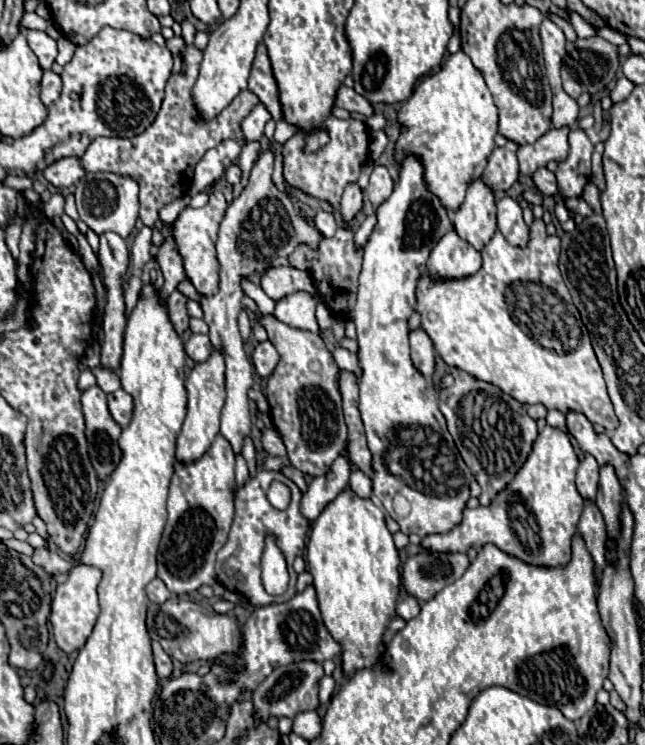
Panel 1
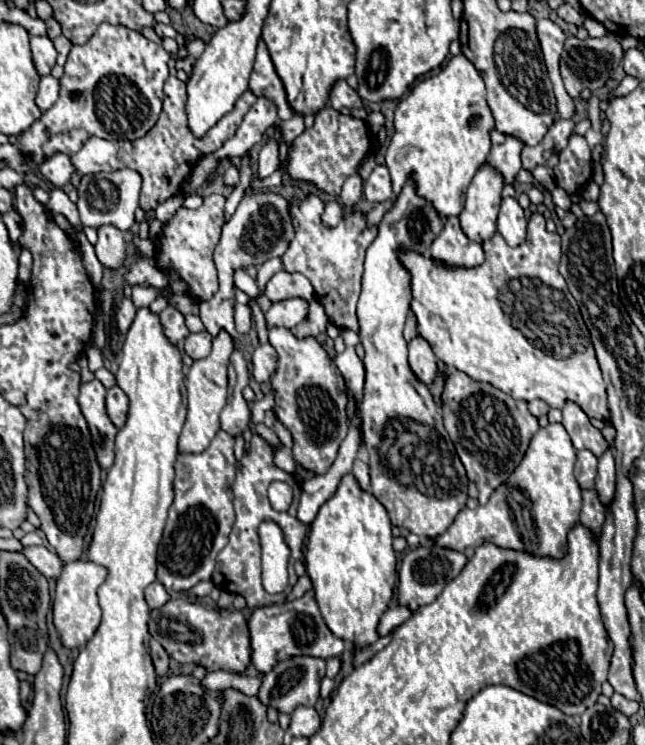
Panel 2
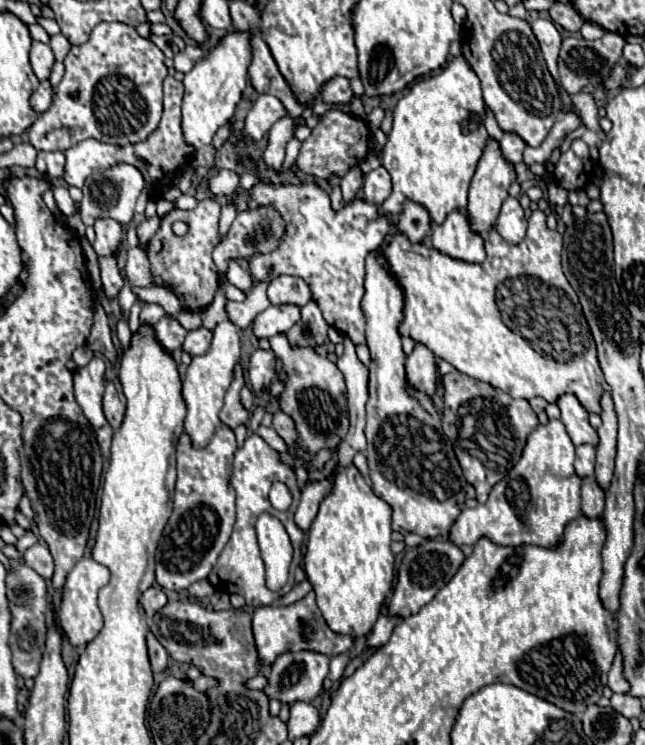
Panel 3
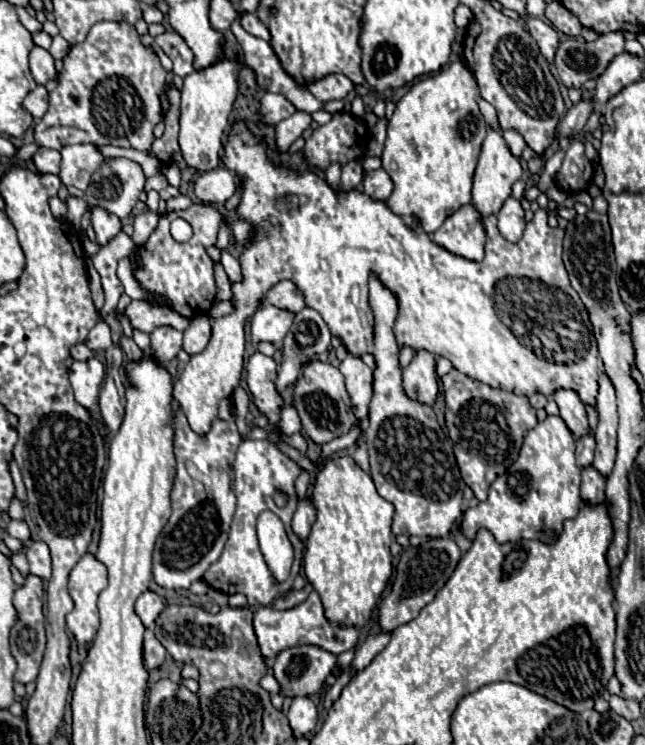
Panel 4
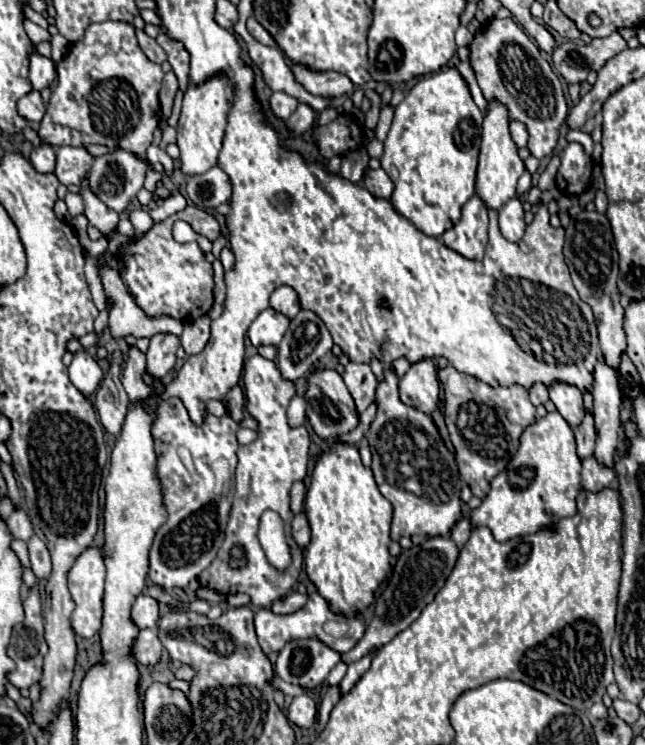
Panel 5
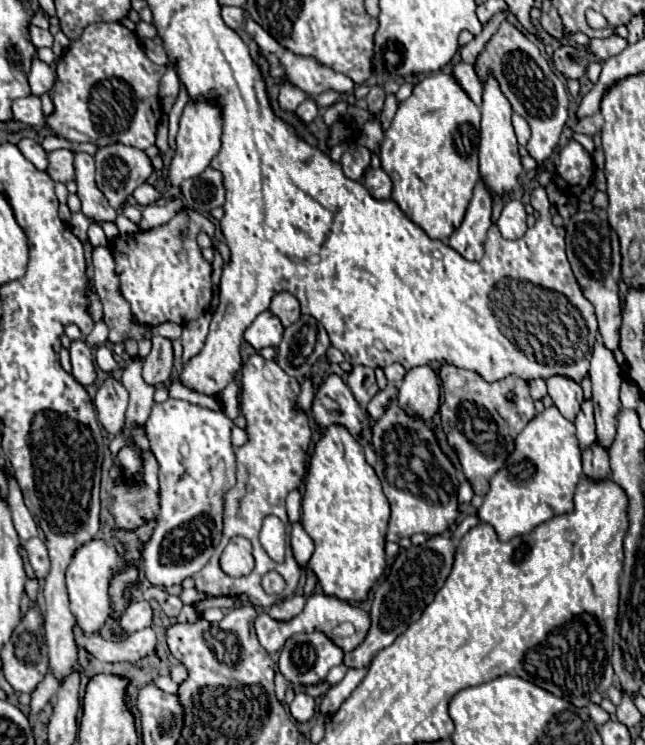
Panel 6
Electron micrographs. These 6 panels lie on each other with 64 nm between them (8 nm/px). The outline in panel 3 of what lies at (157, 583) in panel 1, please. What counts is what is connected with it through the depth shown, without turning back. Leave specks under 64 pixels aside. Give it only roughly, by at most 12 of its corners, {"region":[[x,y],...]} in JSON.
{"region":[[158,586],[142,594],[142,606],[152,618],[164,604],[166,594]]}

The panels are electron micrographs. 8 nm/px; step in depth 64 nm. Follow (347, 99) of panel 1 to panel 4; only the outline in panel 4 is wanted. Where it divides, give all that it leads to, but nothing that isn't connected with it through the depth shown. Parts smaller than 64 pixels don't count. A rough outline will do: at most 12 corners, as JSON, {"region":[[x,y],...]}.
{"region":[[344,74],[310,84],[320,102],[344,100],[354,84]]}

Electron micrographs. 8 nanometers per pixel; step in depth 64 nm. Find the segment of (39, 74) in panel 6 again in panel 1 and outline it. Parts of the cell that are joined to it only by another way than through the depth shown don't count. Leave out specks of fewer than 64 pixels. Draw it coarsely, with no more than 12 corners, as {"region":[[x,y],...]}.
{"region":[[22,30],[40,66],[50,70],[56,60],[56,40],[46,32]]}

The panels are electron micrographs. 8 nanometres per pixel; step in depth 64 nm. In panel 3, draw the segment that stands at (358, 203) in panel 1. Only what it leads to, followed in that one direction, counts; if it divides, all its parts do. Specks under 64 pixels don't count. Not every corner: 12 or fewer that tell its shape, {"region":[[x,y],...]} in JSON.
{"region":[[358,166],[342,178],[342,198],[352,202],[362,188]]}

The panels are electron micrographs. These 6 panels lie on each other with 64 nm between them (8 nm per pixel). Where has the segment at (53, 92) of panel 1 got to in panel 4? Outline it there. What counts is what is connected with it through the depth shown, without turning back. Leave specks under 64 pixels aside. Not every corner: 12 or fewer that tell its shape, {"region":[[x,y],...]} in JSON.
{"region":[[36,86],[26,98],[24,108],[42,118],[48,110],[46,86]]}

